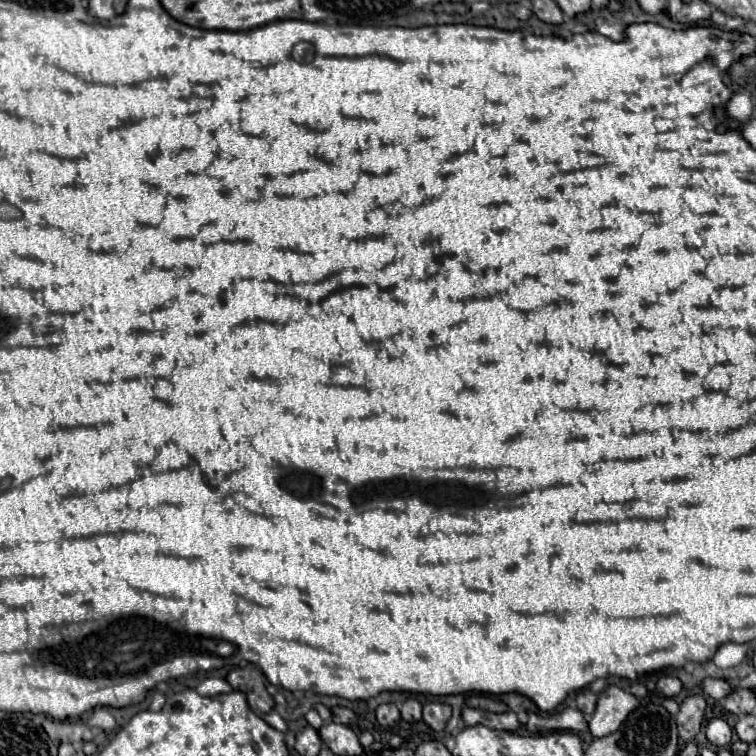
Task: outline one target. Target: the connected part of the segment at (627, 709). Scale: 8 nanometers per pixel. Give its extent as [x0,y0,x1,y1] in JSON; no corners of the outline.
[589,685,639,737]

